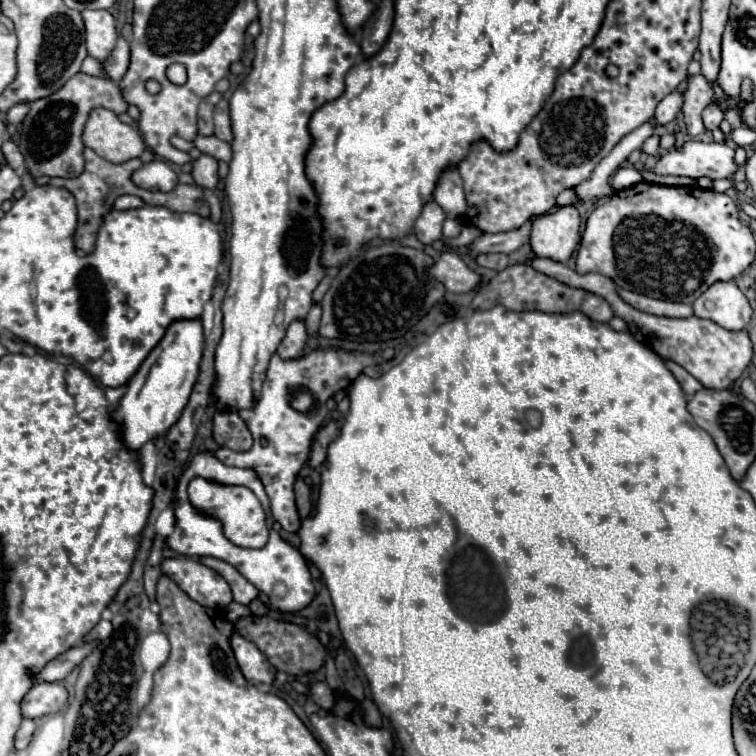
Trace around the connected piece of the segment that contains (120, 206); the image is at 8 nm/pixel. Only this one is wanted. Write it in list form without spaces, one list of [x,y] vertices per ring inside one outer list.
[[[120,196],[114,202],[116,210],[130,210],[130,208],[142,208],[144,202],[138,196]]]

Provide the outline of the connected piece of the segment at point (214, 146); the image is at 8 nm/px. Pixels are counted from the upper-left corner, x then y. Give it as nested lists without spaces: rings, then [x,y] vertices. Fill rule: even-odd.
[[[198,136],[196,140],[194,140],[194,146],[202,152],[202,154],[209,154],[210,156],[214,156],[214,158],[218,158],[218,160],[230,160],[230,154],[232,154],[232,150],[230,150],[230,144],[228,142],[220,142],[218,138],[214,138],[214,136]],[[224,150],[228,150],[228,156],[224,158]]]

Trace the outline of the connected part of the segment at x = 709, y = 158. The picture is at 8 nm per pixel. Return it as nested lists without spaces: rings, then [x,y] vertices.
[[[686,142],[680,148],[664,154],[656,168],[656,174],[664,176],[686,176],[686,178],[732,178],[738,172],[738,164],[734,160],[734,148],[726,142]]]

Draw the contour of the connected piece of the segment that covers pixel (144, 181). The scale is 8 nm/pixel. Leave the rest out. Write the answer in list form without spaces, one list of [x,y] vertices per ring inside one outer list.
[[[152,160],[132,174],[132,182],[146,190],[168,192],[176,186],[176,172],[164,160]]]

